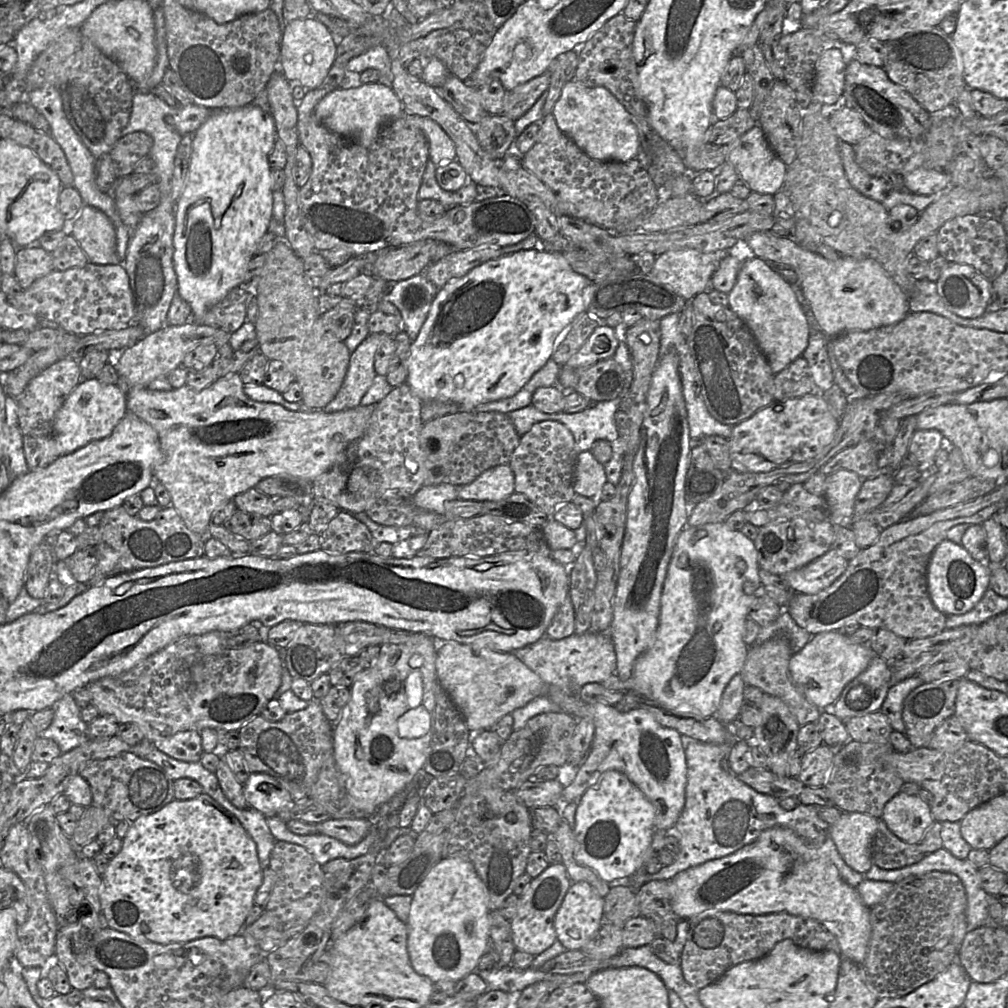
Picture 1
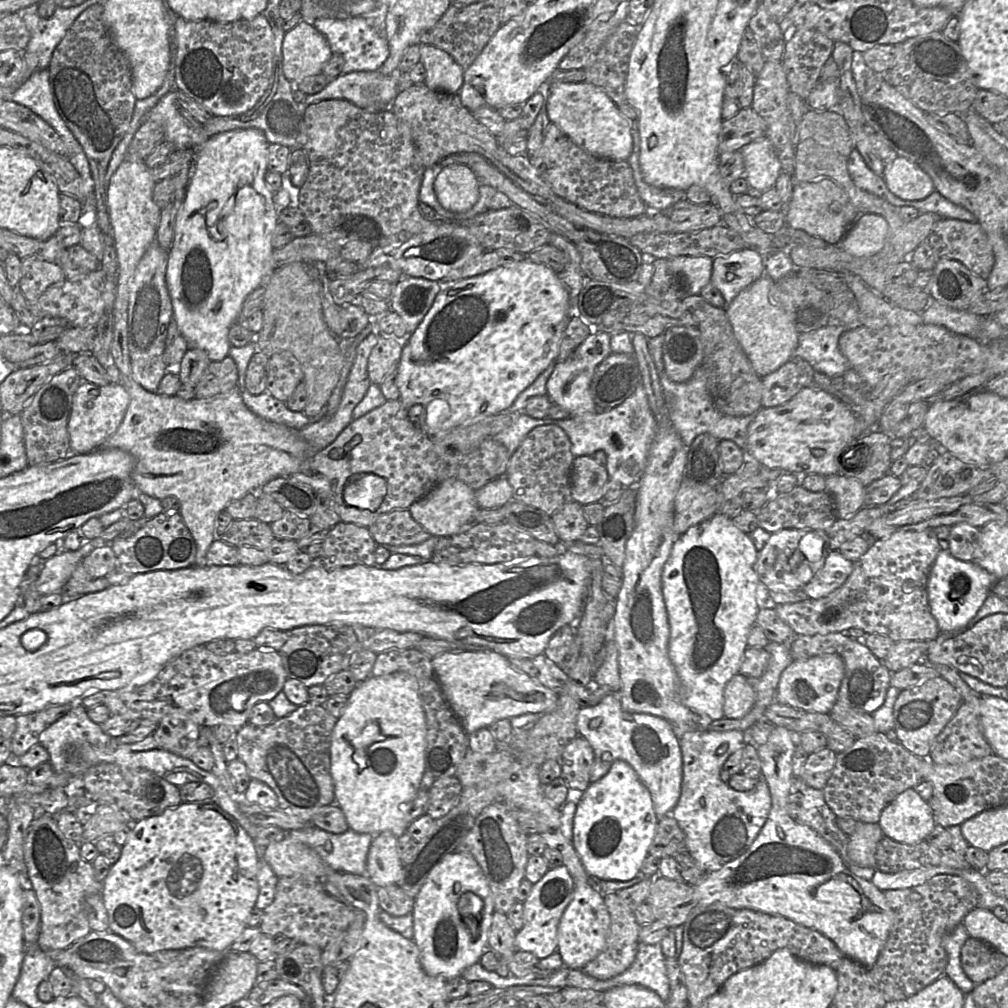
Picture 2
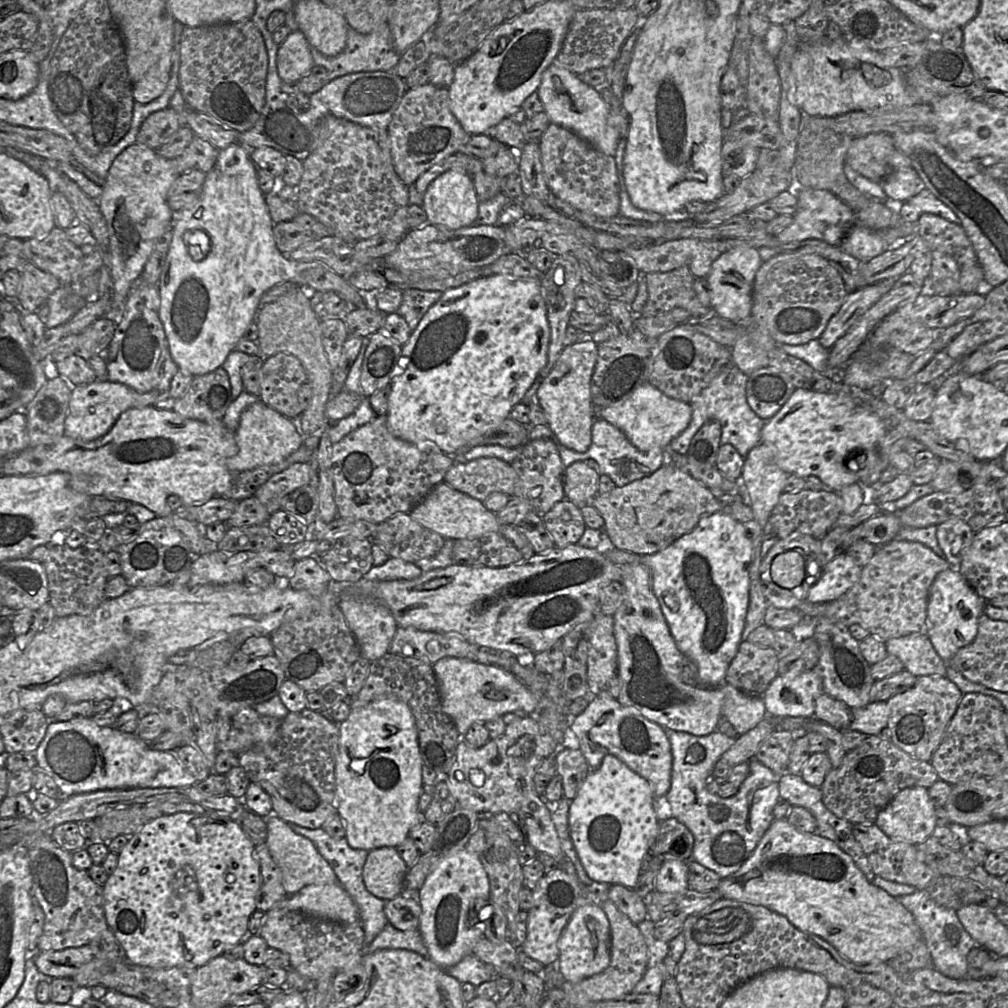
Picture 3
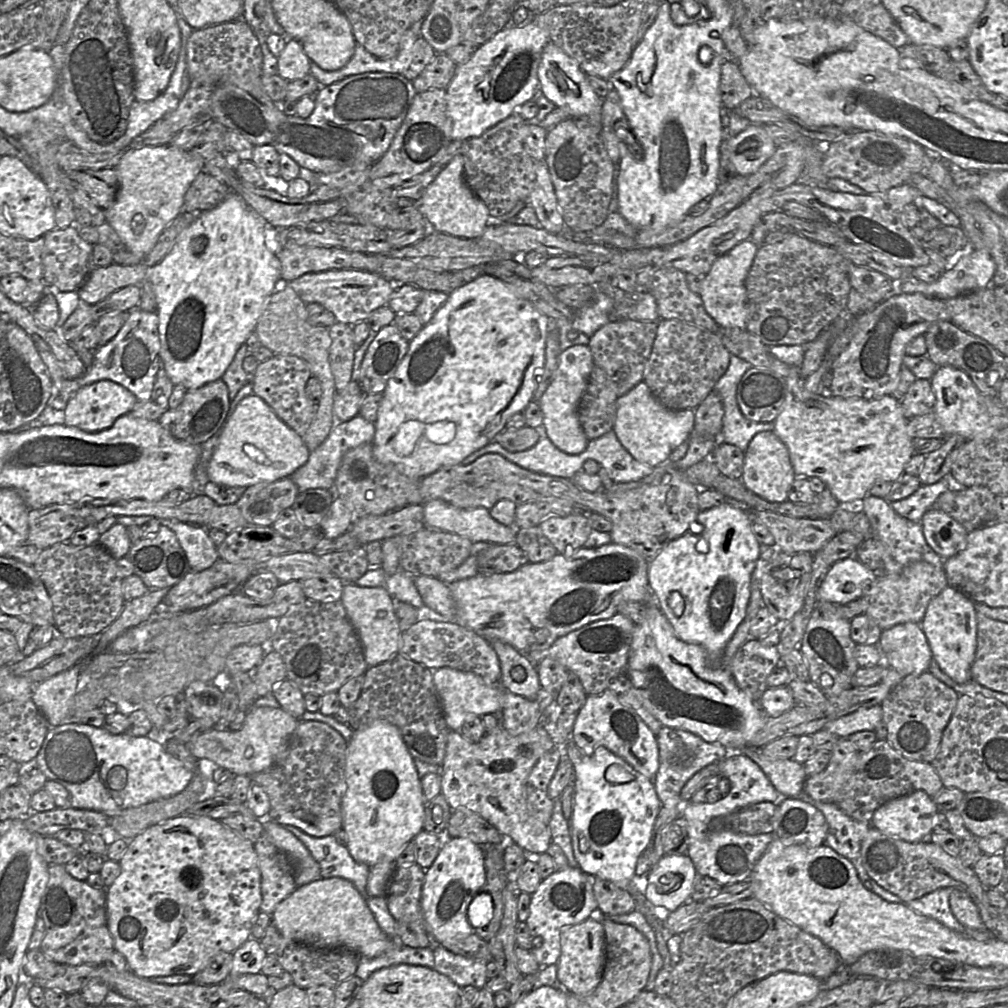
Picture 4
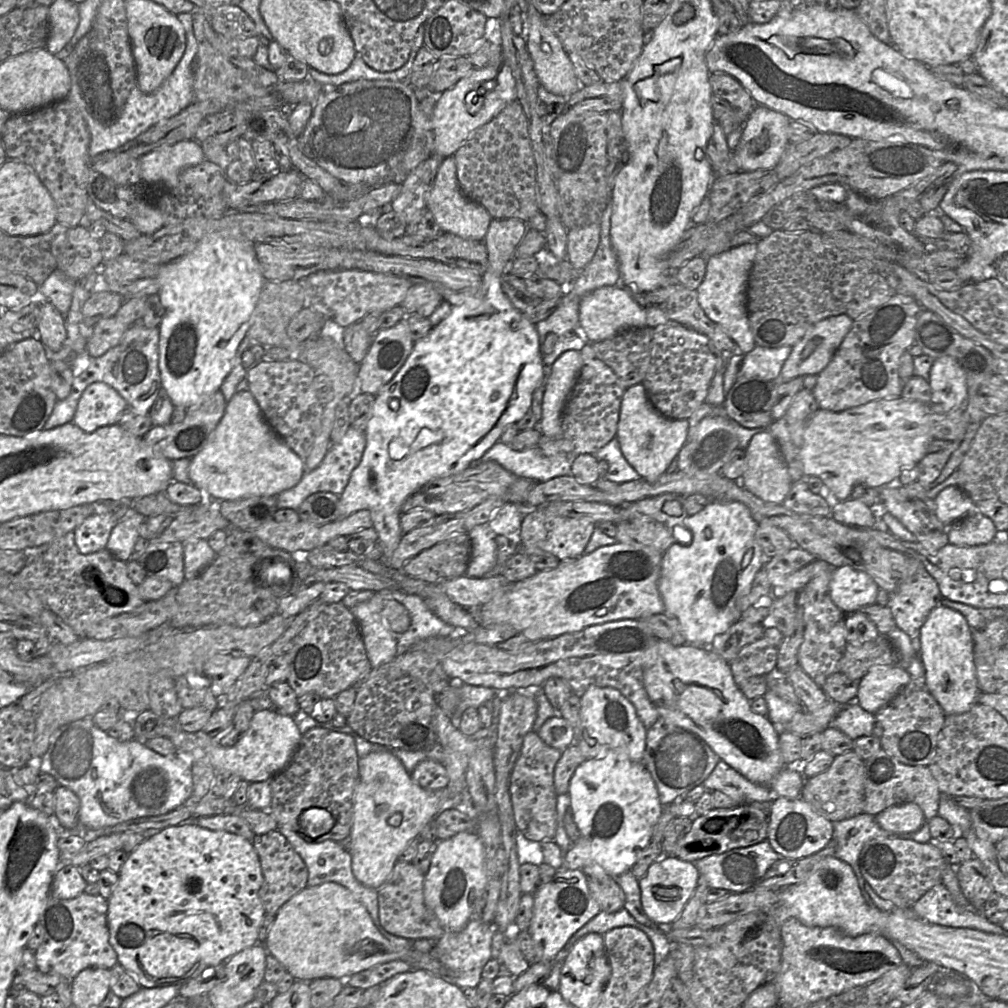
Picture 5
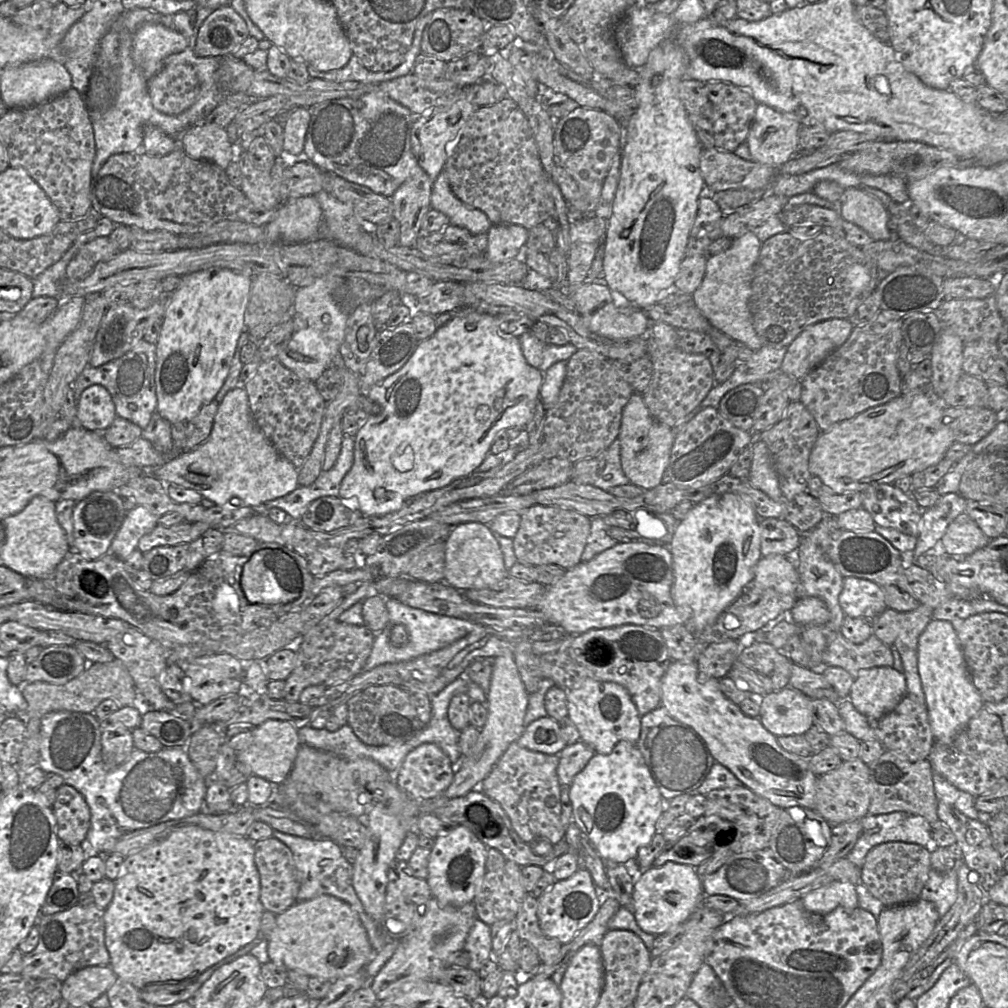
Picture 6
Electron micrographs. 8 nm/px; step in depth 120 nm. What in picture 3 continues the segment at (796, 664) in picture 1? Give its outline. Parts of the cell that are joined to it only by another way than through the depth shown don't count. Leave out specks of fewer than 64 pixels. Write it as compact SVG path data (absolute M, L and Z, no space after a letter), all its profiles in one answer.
M813 668L795 677L777 675L762 695L766 716L769 715L773 718L787 716L812 718L814 717L815 700L821 693L823 693L822 680Z

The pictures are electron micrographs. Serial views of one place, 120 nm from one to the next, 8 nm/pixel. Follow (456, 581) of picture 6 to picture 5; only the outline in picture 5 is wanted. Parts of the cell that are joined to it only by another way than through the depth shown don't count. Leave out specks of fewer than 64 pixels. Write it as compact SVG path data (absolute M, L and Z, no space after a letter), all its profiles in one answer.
M481 524L473 527L468 536L470 558L464 575L469 578L482 578L496 563L496 535L487 524Z

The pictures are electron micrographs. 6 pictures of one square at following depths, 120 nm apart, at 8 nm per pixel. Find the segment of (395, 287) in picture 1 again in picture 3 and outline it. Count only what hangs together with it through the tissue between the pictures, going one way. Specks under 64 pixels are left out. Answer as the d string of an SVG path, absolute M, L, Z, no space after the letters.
M405 289L398 313L406 320L411 330L414 330L428 309L442 296L440 291L420 289Z

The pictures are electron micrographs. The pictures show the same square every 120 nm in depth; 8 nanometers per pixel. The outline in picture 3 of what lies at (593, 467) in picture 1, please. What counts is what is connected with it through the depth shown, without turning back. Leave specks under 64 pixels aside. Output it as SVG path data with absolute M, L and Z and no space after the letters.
M576 461L568 466L563 477L565 497L577 507L590 505L599 494L600 474L590 468L585 461Z

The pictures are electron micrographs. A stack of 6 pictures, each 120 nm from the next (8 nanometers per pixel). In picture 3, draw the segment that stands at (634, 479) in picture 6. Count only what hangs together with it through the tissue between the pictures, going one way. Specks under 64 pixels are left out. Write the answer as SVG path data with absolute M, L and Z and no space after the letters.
M649 383L640 385L628 398L621 402L616 402L607 407L597 405L595 407L599 409L598 419L605 419L621 430L628 440L640 451L649 451L653 448L667 448L671 441L688 427L692 418L692 408L689 403L666 396Z

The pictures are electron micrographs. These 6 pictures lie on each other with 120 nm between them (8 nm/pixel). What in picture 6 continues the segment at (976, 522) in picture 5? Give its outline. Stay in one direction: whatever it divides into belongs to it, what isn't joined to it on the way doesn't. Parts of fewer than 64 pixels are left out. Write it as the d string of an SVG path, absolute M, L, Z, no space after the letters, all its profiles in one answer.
M963 512L947 527L939 548L948 555L970 555L985 547L990 538L979 528L970 516Z

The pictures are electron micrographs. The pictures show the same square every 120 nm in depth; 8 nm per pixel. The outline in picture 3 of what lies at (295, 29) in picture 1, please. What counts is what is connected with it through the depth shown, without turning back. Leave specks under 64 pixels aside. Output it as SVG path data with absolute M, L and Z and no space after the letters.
M299 30L290 31L277 52L277 69L285 82L298 82L317 66L313 60L311 46Z

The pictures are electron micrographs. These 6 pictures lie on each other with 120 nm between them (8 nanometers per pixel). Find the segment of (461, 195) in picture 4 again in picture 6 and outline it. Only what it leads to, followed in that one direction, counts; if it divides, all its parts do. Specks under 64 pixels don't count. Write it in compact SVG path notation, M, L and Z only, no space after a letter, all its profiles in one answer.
M444 169L433 182L430 207L445 214L450 224L465 228L472 234L487 233L492 226L483 211L467 206L455 196Z

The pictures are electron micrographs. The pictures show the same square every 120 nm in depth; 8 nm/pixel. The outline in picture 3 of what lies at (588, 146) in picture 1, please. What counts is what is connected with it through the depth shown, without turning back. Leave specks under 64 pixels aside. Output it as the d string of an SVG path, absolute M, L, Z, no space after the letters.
M553 63L543 72L537 93L544 106L543 111L551 122L573 131L599 151L614 157L622 138L616 128L608 125L609 107L597 88L583 82L577 74Z

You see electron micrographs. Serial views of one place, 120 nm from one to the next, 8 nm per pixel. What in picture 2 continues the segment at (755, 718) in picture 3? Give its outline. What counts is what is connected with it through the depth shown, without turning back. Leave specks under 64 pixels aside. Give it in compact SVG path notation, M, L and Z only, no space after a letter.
M735 674L724 689L723 713L725 718L744 717L755 703L755 691L752 682L744 675Z

